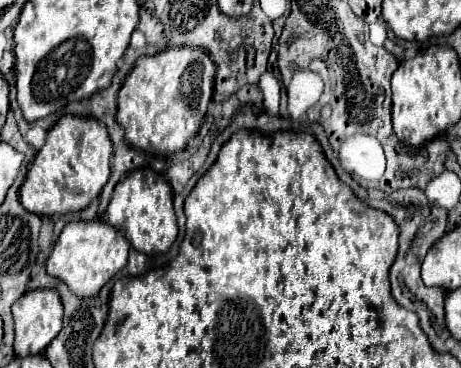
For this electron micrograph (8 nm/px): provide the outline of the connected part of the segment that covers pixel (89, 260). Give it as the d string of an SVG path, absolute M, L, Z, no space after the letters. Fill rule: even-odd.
M72 221L62 229L46 261L46 269L48 275L66 283L74 295L94 297L126 265L128 249L130 243L106 221Z

